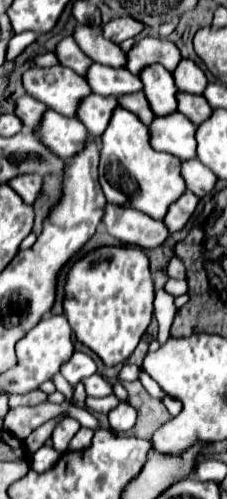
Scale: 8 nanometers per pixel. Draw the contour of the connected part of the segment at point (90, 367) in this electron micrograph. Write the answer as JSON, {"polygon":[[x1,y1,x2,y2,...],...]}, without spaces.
{"polygon":[[81,351,73,353,73,357,67,361,67,365,61,367,61,375,63,375,71,385,75,385,75,383,79,383,81,379,93,375,95,371,97,371,95,361,93,361,89,355,81,353]]}

